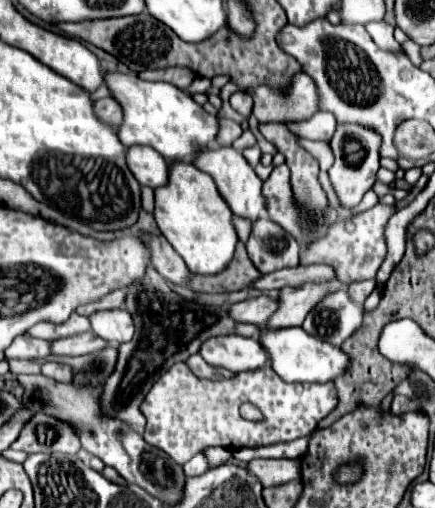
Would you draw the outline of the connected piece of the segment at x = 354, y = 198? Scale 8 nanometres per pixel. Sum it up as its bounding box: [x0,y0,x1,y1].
[328,124,382,210]

